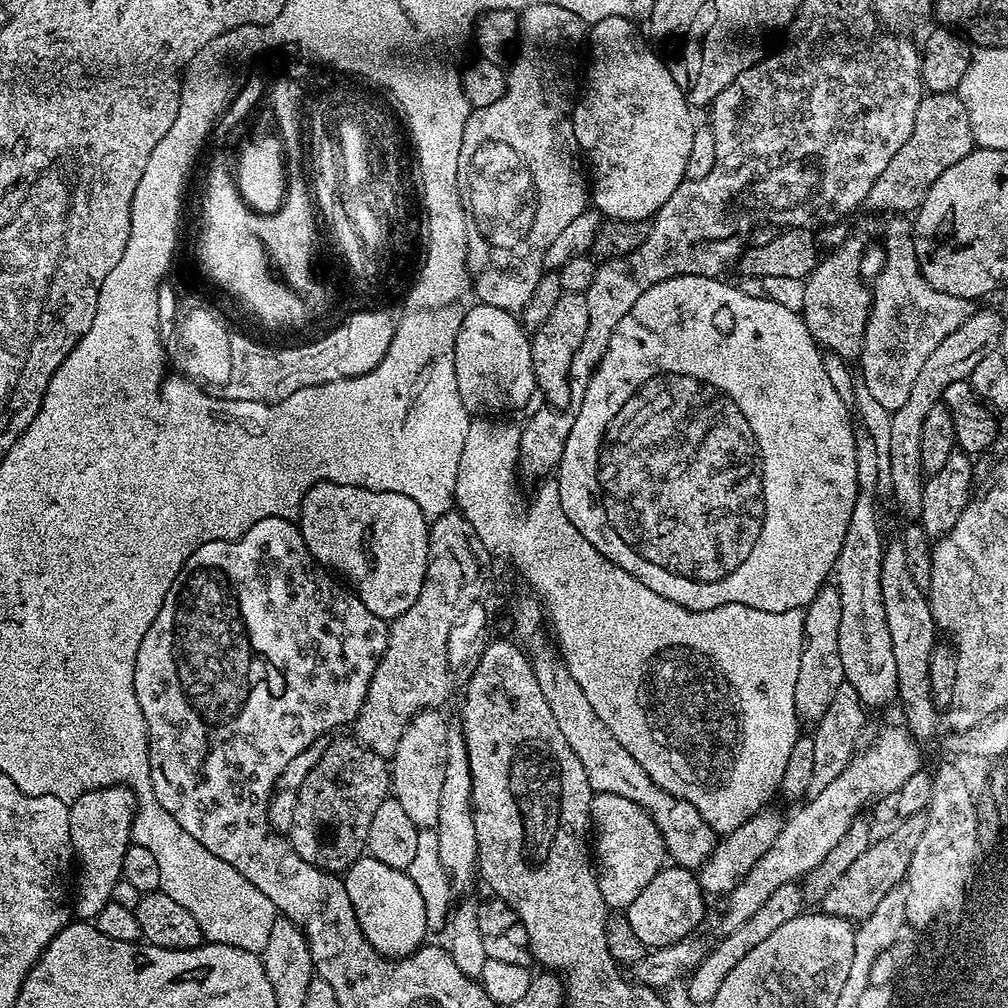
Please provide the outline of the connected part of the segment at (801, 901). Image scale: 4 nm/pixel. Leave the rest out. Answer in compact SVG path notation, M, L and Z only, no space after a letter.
M799 883L778 886L778 890L774 890L774 894L762 906L762 910L758 910L758 914L754 914L754 918L750 918L750 922L746 922L738 930L728 932L725 935L725 940L717 948L716 946L713 947L701 964L691 973L690 979L687 981L687 983L689 982L689 998L696 1004L704 1003L715 989L716 992L721 987L720 982L733 973L728 968L730 962L739 965L743 961L743 956L751 948L768 939L780 926L782 928L791 924L794 917L801 915L805 911L804 907L806 907L806 901Z

